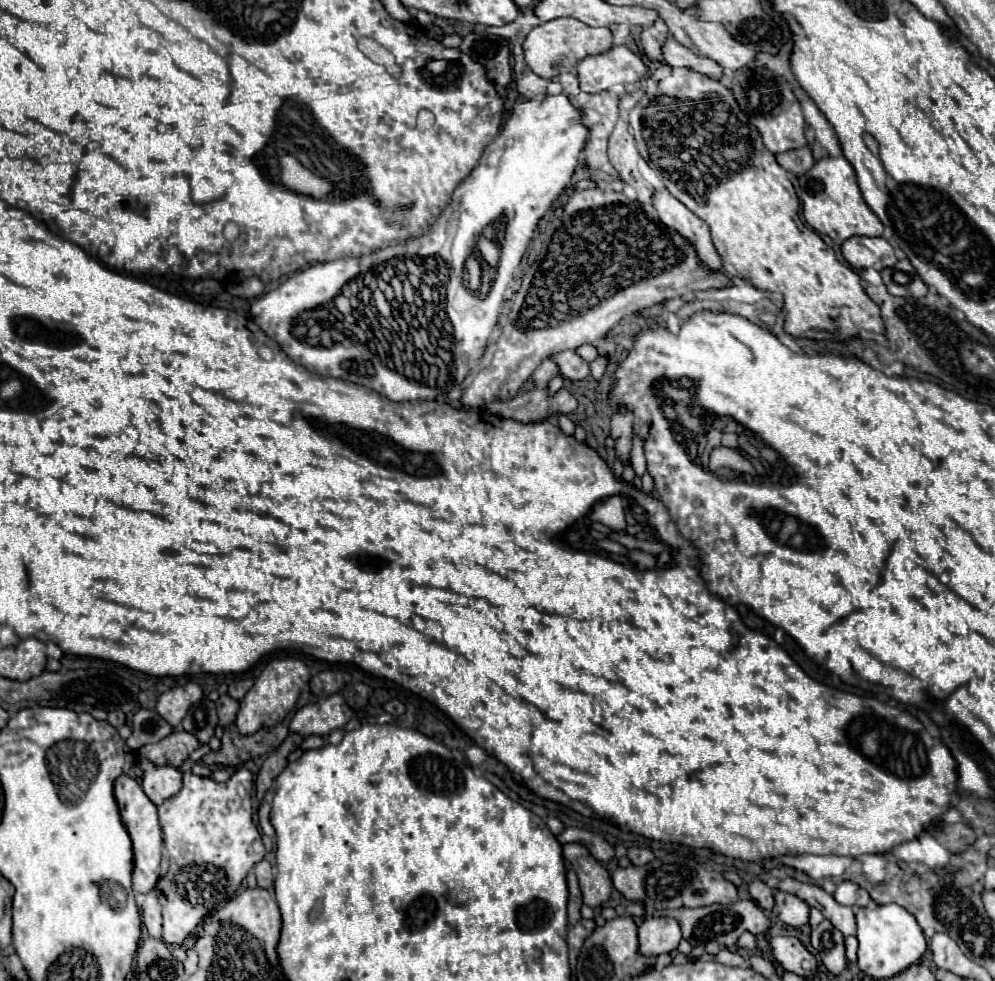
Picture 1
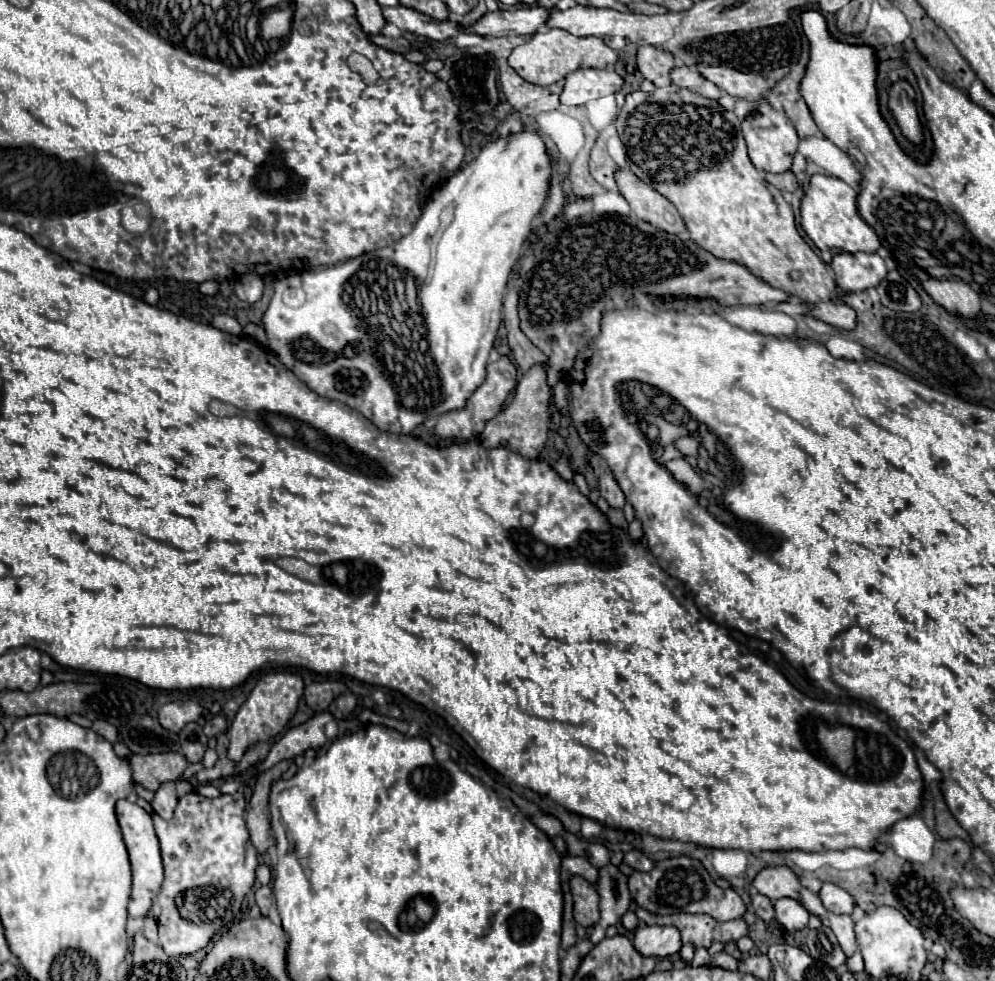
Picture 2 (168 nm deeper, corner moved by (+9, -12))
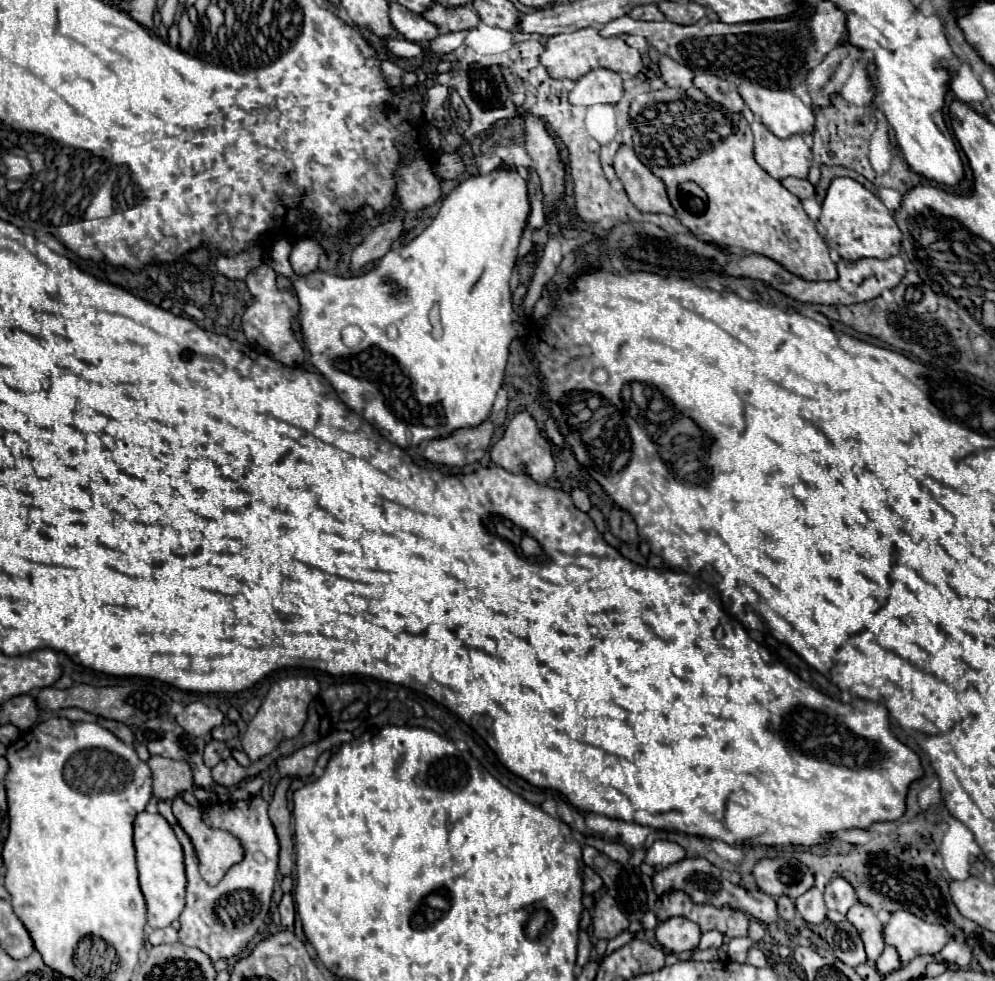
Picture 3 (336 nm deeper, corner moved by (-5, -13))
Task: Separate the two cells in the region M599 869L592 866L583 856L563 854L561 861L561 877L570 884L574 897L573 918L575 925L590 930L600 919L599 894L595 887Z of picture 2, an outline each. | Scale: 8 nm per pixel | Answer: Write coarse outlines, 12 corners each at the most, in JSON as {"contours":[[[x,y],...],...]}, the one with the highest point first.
{"contours":[[[563,854],[561,877],[598,881],[599,869],[583,856]],[[569,880],[575,925],[590,930],[600,919],[595,884]]]}

